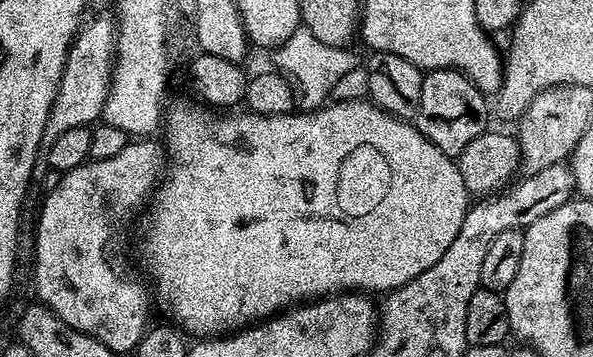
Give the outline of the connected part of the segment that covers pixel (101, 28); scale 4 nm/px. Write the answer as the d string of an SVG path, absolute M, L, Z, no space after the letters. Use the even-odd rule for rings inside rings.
M112 17L93 18L78 29L69 55L65 58L65 67L57 85L57 95L47 124L43 128L42 151L48 152L51 144L67 132L67 128L80 126L92 127L101 118L107 100L109 79L113 77L113 60L117 52L117 23Z

